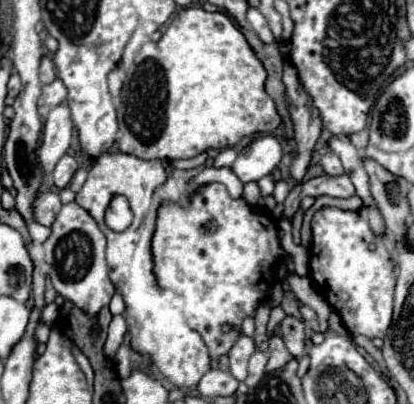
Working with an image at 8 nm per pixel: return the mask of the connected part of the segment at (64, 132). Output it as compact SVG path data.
M62 102L50 110L42 132L42 144L38 148L38 158L46 172L54 170L56 162L68 152L70 142L72 142L72 118L68 104Z

